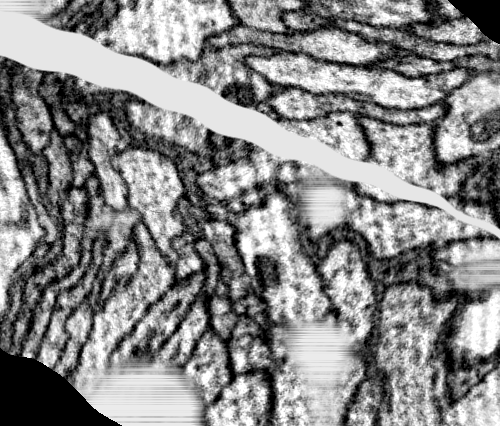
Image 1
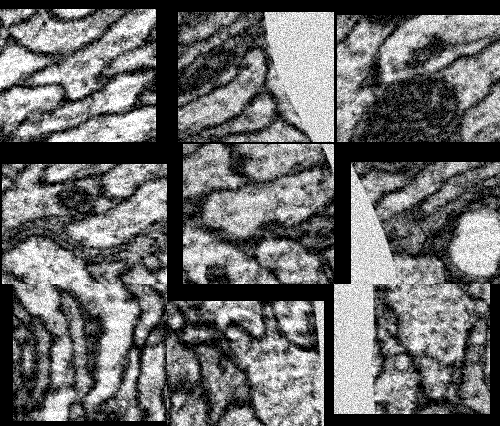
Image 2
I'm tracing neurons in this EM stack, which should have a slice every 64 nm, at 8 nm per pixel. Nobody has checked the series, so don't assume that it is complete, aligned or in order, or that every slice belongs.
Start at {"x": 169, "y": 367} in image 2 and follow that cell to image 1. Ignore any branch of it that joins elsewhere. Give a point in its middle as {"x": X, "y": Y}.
{"x": 224, "y": 320}

